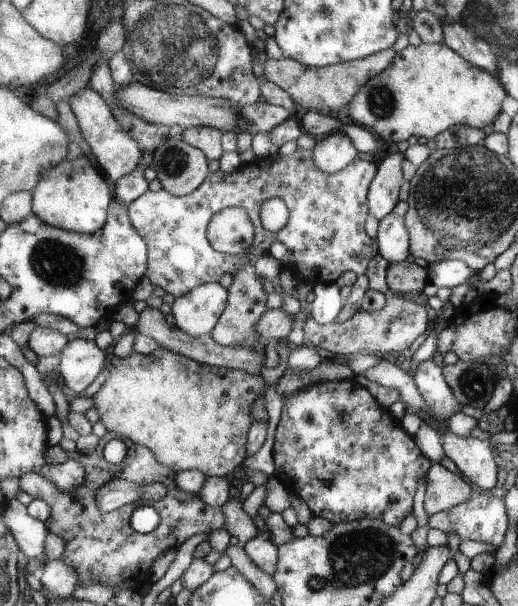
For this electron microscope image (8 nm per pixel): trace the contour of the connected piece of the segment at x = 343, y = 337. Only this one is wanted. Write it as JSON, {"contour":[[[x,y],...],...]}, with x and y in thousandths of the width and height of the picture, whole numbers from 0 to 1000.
{"contour":[[[589,465],[577,467],[573,480],[579,497],[579,515],[575,523],[585,528],[585,545],[589,554],[589,568],[595,573],[622,574],[637,584],[676,584],[710,578],[712,583],[753,584],[753,581],[772,581],[784,578],[807,554],[815,554],[826,538],[826,512],[819,505],[803,505],[795,498],[784,498],[780,492],[768,487],[749,472],[736,474],[736,480],[745,487],[747,500],[741,508],[728,513],[699,513],[687,517],[660,533],[618,535],[608,523],[597,515],[597,500],[591,497],[591,488],[604,477],[600,469]]]}

